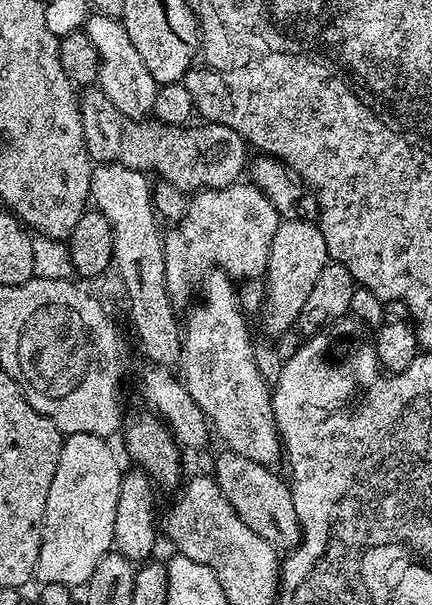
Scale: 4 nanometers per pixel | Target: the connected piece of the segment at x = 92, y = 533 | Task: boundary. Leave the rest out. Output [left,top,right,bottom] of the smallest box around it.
[35,434,122,588]

